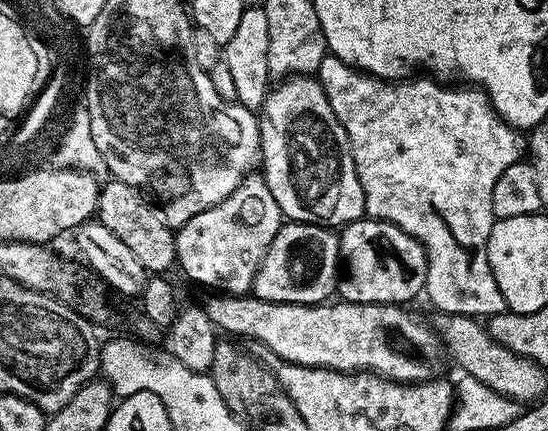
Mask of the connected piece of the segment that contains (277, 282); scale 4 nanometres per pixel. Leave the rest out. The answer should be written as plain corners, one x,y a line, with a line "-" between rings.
286,221
275,240
271,240
271,248
255,272
252,297
300,306
316,306
330,301
339,281
340,253
338,235
330,227
318,226
316,222

